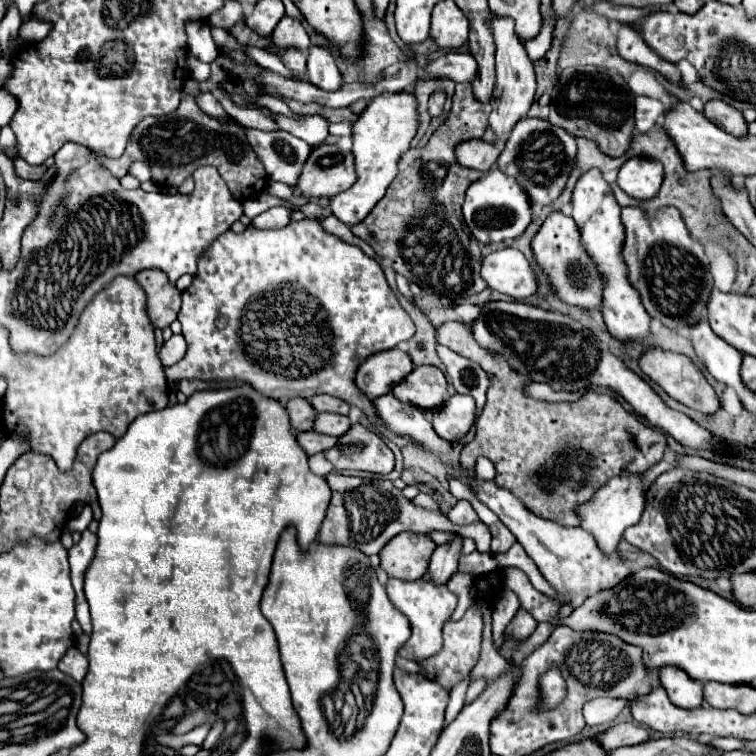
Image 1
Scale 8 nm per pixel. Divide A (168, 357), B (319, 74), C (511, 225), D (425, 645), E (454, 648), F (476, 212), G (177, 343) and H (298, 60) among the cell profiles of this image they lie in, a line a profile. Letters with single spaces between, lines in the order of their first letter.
A G
B
C F
D
E
H

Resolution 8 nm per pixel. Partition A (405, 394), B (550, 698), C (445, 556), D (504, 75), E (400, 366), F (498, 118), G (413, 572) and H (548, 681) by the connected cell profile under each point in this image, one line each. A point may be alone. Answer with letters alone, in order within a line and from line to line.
A
B H
C
D F
E
G

